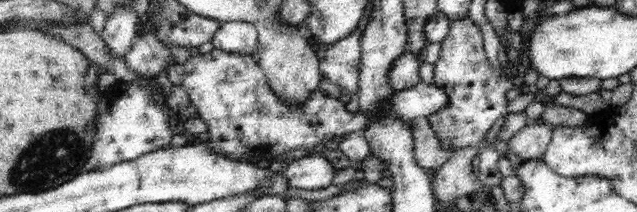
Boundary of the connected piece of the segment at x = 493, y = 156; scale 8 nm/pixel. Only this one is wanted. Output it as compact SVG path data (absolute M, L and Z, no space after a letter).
M468 17L450 23L445 39L441 41L442 48L439 59L434 63L433 85L445 89L450 102L445 108L432 113L427 119L442 141L449 141L457 149L463 147L478 147L480 152L478 169L479 182L483 186L495 187L502 181L502 175L497 173L497 162L502 158L493 144L485 143L485 135L494 123L507 114L507 91L513 89L517 82L511 83L509 79L495 73L485 54L485 43L482 31Z

